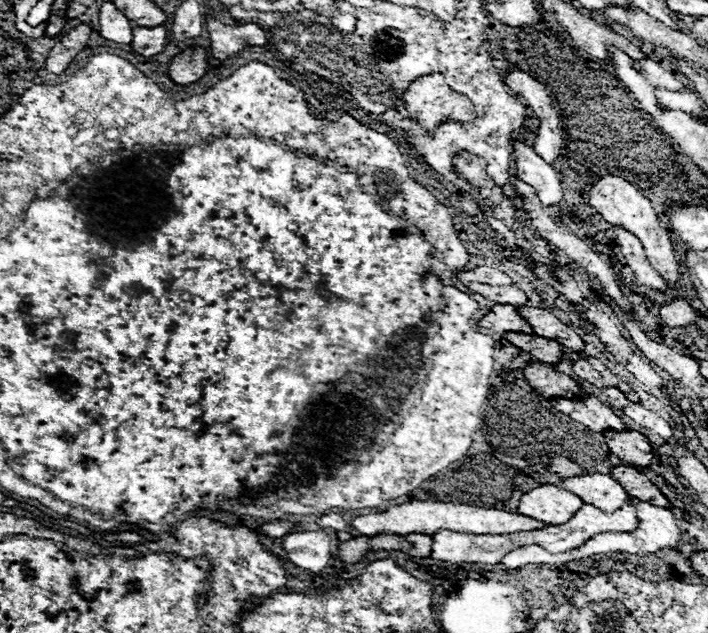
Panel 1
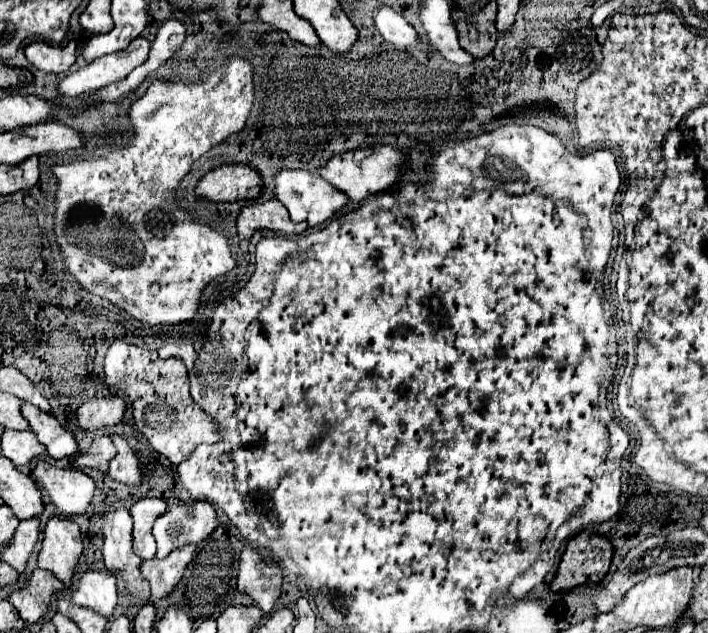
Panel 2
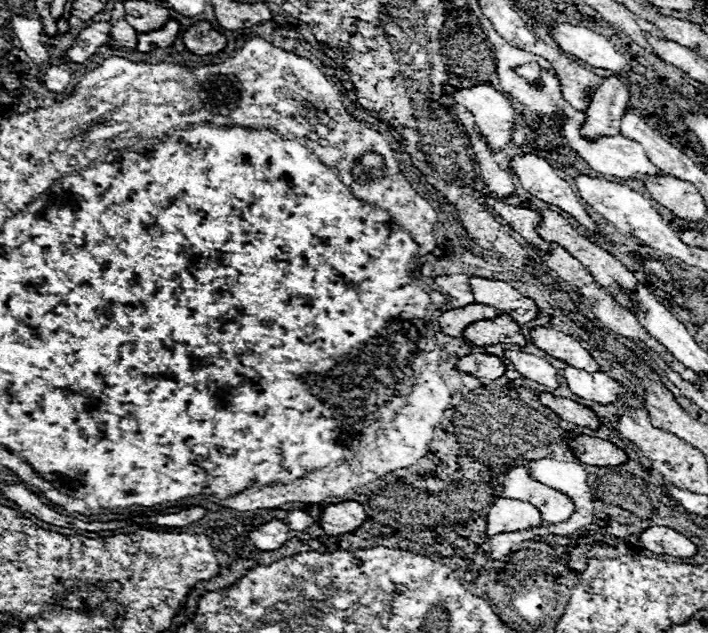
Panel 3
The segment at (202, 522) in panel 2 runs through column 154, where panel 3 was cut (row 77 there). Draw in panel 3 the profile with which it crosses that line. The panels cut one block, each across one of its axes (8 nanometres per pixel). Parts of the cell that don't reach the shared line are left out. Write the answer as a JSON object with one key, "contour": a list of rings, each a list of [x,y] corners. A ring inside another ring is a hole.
{"contour":[[[528,62],[528,64],[520,66],[520,68],[516,68],[516,74],[524,76],[528,82],[536,82],[536,78],[540,76],[540,72],[542,72],[542,68],[536,62]]]}

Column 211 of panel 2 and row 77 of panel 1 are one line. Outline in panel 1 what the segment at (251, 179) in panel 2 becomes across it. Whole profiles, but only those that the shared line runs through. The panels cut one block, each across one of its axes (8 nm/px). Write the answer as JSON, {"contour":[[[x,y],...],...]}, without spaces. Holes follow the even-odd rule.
{"contour":[[[192,46],[176,54],[170,62],[168,74],[176,84],[192,84],[206,74],[208,68],[208,52],[202,46]]]}

